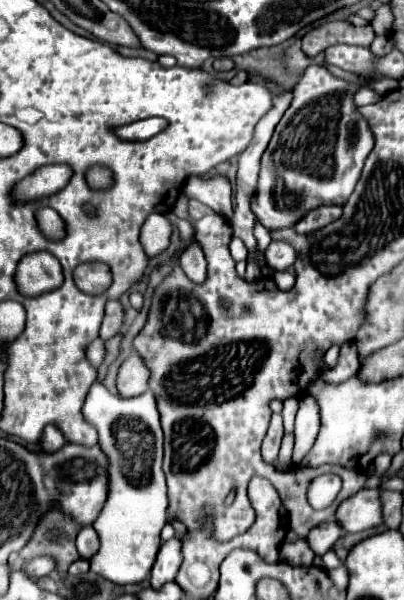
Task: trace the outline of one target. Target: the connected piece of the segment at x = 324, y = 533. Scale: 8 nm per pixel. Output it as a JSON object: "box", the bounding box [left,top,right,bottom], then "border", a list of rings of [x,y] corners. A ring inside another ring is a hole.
{"box":[307,521,343,555],"border":[[[329,521],[329,523],[321,523],[317,527],[313,527],[313,531],[309,531],[307,535],[307,543],[309,547],[313,549],[313,553],[317,555],[323,555],[327,553],[333,543],[343,535],[343,529],[335,523],[335,521]]]}

